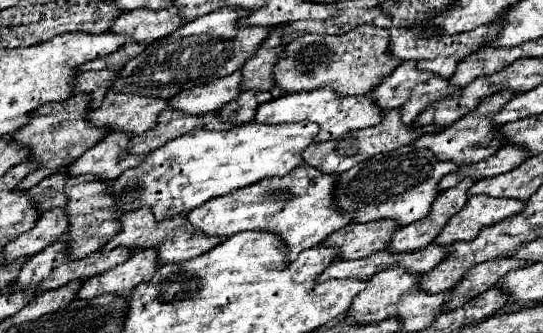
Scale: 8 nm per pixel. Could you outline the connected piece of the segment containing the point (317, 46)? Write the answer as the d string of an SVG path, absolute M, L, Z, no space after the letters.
M357 25L343 35L301 35L285 45L281 59L275 63L275 87L285 93L331 87L339 97L365 95L385 73L391 73L401 63L393 61L393 57L385 57L385 49L389 49L389 31L375 25Z

